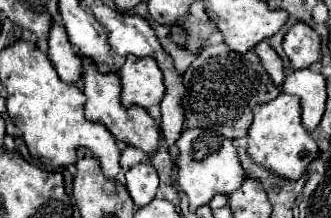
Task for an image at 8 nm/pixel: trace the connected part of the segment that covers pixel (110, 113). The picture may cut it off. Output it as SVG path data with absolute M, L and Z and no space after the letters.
M84 64L84 94L86 94L86 118L92 122L100 122L106 130L120 142L126 142L146 156L152 156L158 150L160 142L160 128L148 116L144 108L124 108L120 102L120 78L118 76L96 76L96 68L92 64Z

